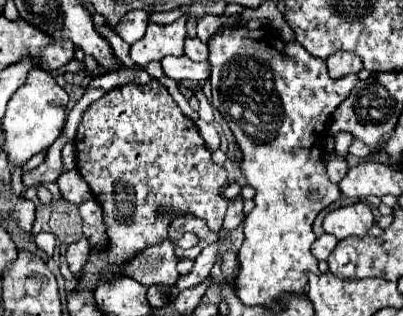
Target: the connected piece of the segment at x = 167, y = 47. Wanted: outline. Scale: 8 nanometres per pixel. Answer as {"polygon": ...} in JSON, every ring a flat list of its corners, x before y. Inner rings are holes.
{"polygon":[[181,16,179,20,175,20,173,24,167,24,167,26,149,24,145,36,139,38,131,46,131,52,129,52,131,60,137,66,147,66,151,60,161,60,169,54,181,56,183,48,185,48,185,38,187,38,185,20,187,18]]}

